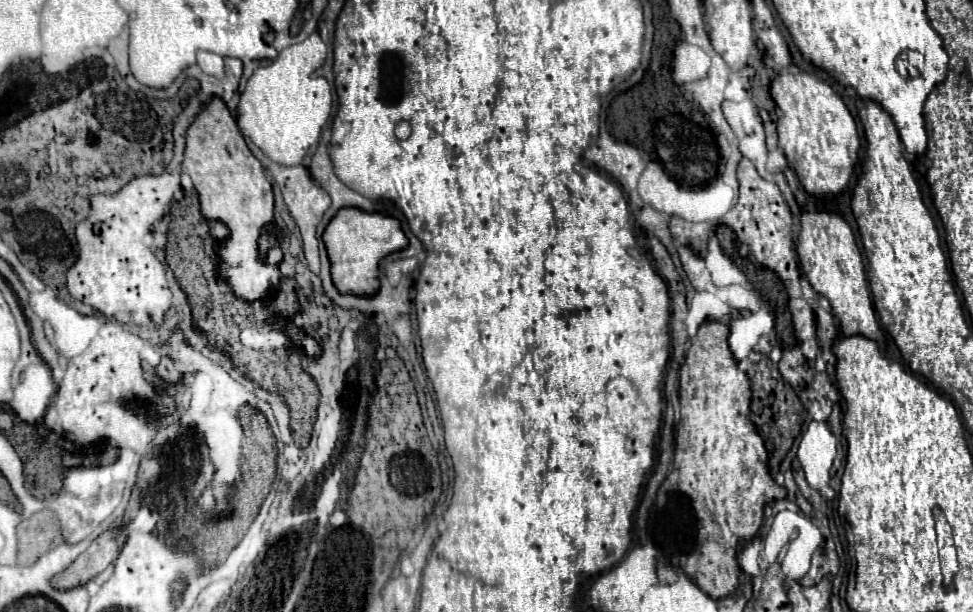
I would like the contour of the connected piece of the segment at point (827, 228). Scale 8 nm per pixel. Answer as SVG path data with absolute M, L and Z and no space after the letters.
M804 211L800 217L800 237L796 241L796 253L800 259L800 269L808 277L810 285L824 295L834 311L834 317L844 335L864 335L876 341L884 341L880 325L876 321L871 292L862 255L852 235L850 225L834 212Z

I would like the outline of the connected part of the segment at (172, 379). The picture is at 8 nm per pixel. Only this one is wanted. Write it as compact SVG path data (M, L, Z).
M164 357L162 361L160 361L160 365L156 367L156 373L160 375L160 379L164 381L164 383L176 383L176 381L180 381L180 371L176 369L176 365L174 365L174 361L172 359L168 359L168 357Z

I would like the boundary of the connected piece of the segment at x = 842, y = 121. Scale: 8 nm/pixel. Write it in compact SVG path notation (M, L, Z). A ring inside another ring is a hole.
M810 73L776 77L770 93L782 111L778 119L778 145L784 151L788 165L796 171L804 191L822 199L840 195L852 177L860 151L856 123L840 95Z

